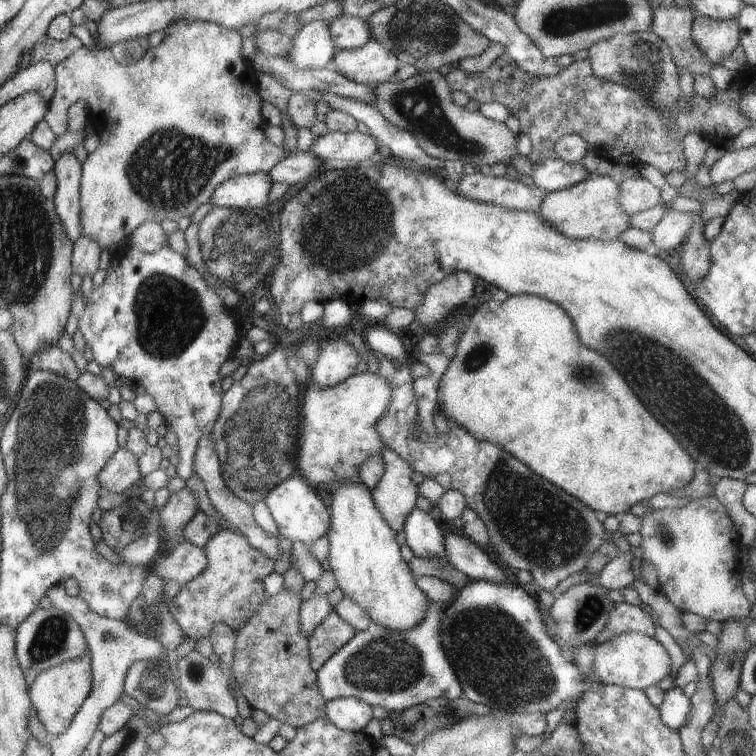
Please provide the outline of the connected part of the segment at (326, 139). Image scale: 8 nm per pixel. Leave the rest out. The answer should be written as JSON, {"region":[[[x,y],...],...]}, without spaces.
{"region":[[[328,132],[326,136],[318,136],[310,147],[312,156],[318,160],[340,160],[358,164],[370,164],[370,157],[379,150],[379,142],[370,134],[362,132]]]}

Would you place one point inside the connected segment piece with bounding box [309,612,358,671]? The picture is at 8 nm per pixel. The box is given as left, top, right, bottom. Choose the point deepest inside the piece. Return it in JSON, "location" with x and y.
{"location":[332,633]}

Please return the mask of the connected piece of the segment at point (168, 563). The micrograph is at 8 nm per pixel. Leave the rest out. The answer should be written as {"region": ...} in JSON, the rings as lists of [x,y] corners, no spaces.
{"region":[[[184,541],[178,547],[172,548],[172,552],[160,554],[152,564],[154,572],[158,572],[164,580],[187,584],[204,572],[208,566],[208,558],[203,548],[199,548],[192,542]]]}

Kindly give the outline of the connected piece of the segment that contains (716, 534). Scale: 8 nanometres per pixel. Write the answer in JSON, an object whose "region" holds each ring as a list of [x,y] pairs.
{"region":[[[709,495],[703,498],[692,499],[680,508],[664,508],[650,510],[642,516],[640,530],[642,541],[640,548],[643,558],[650,562],[658,574],[660,583],[658,590],[676,606],[680,613],[692,613],[714,621],[724,621],[724,618],[748,619],[750,614],[749,598],[744,596],[740,588],[740,566],[734,562],[734,546],[738,540],[736,526],[724,506]]]}

